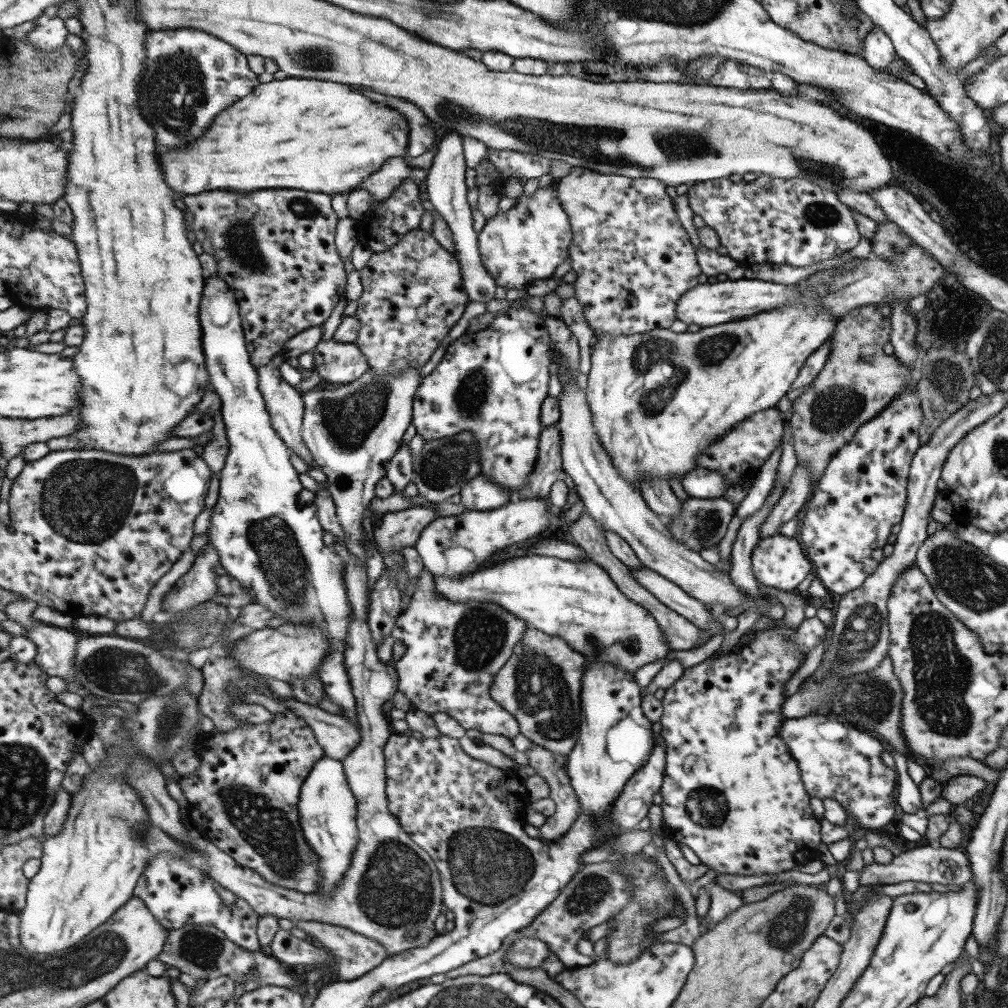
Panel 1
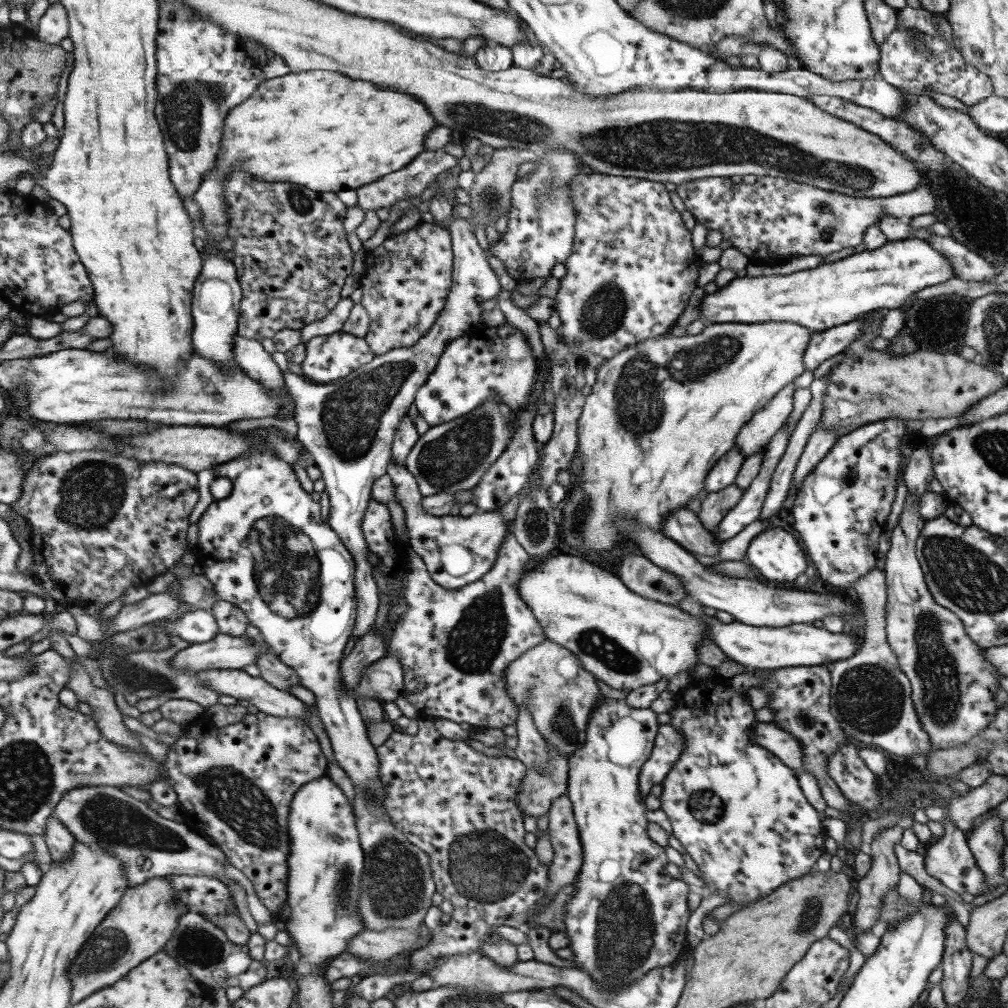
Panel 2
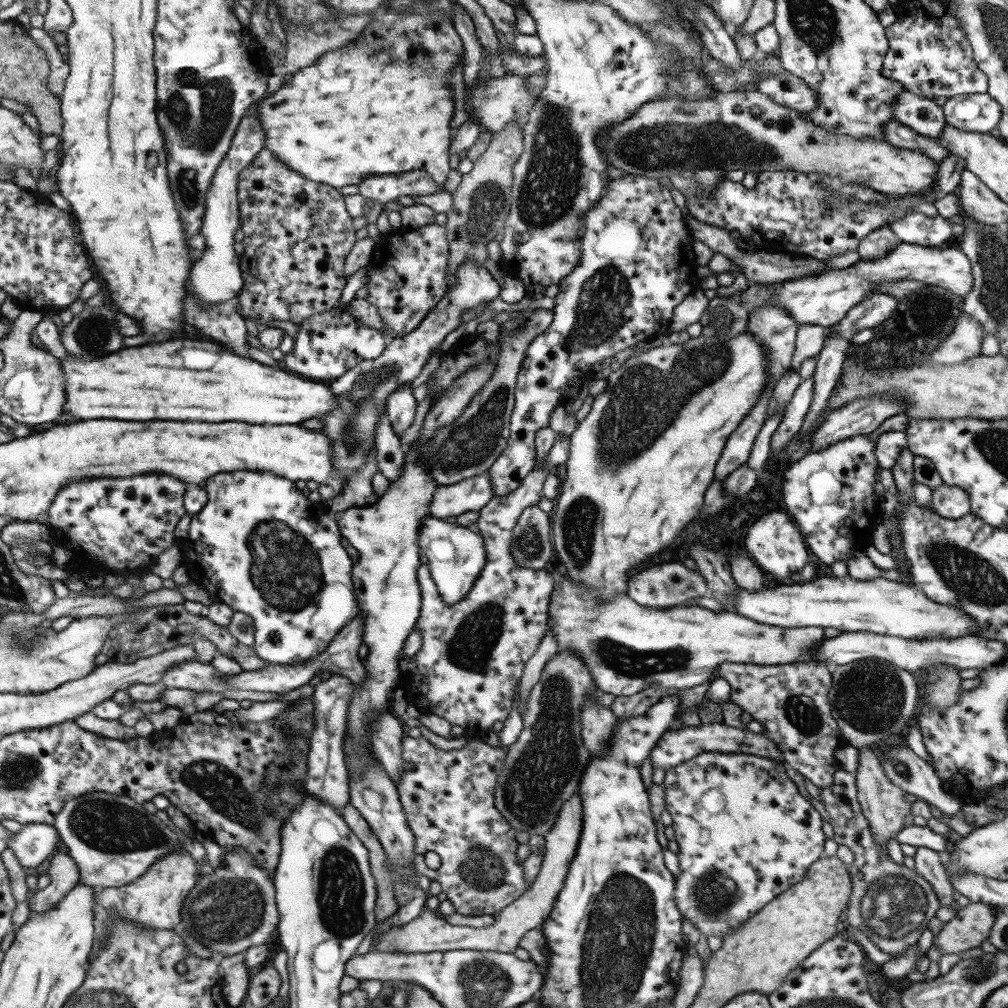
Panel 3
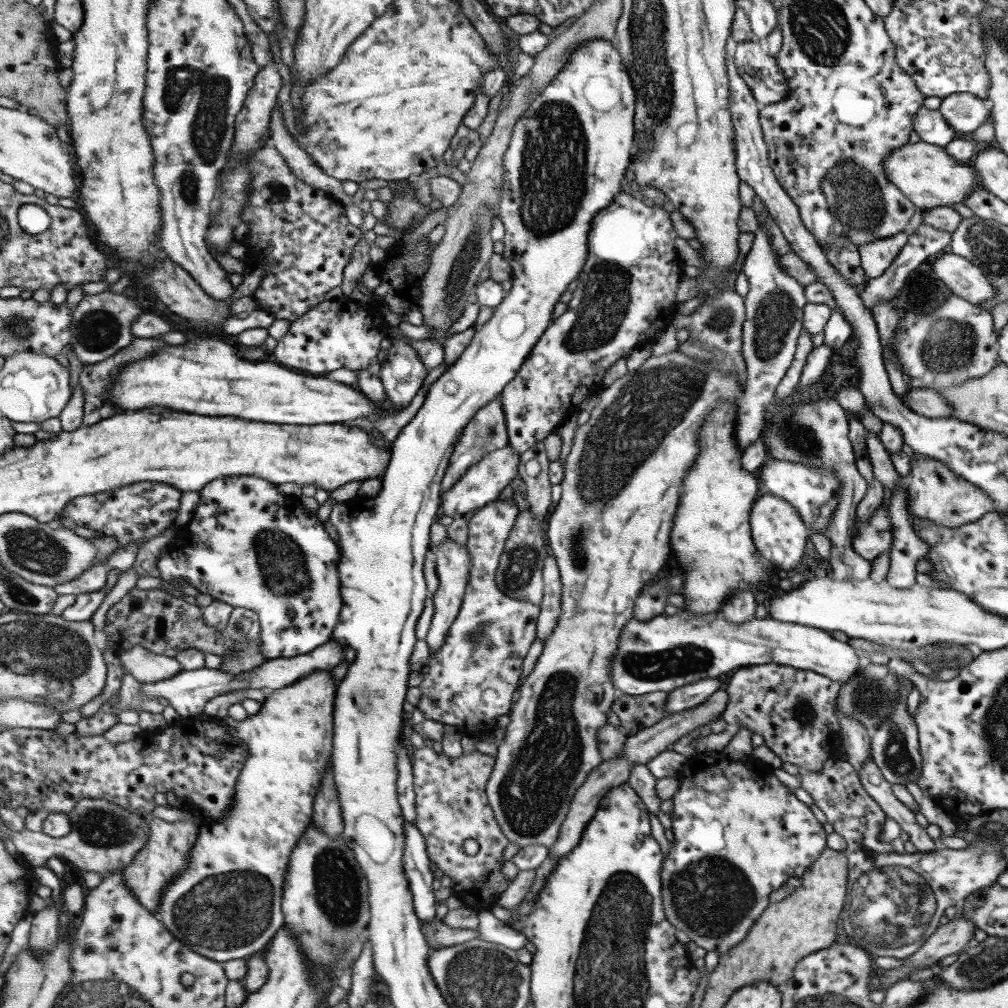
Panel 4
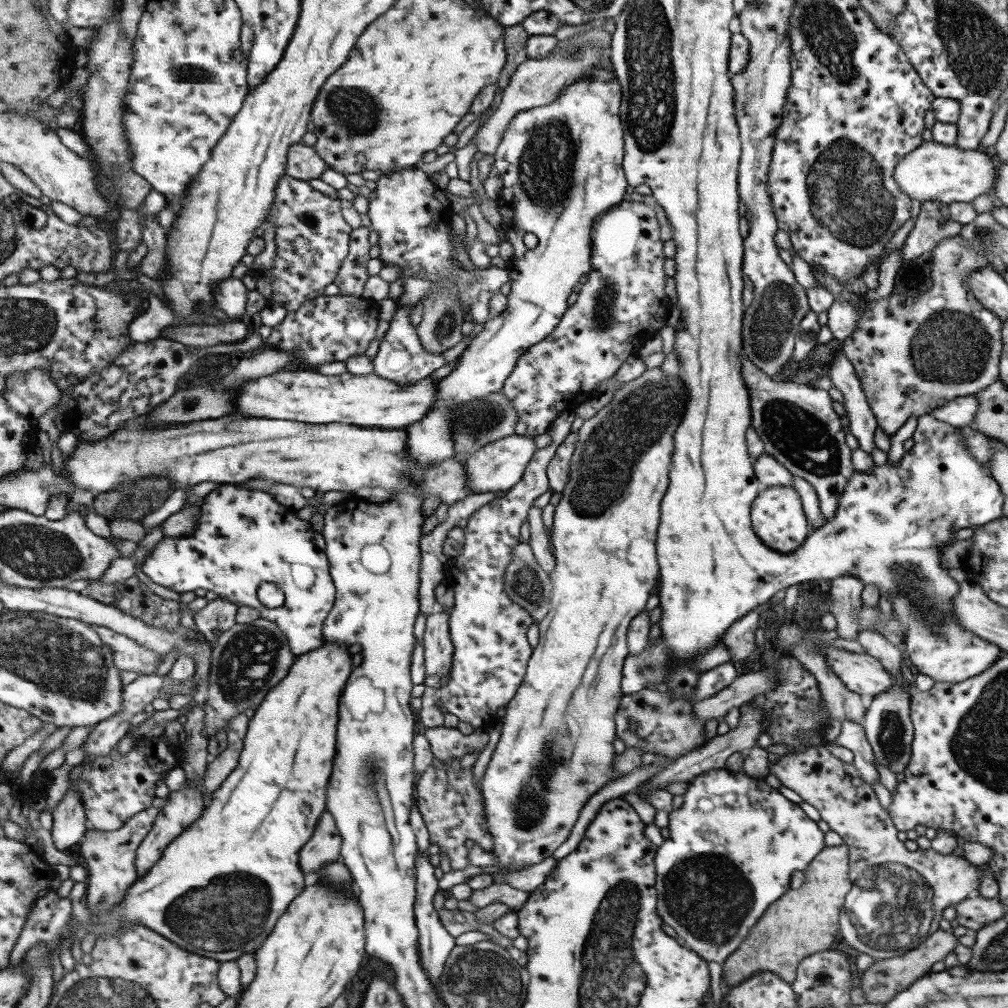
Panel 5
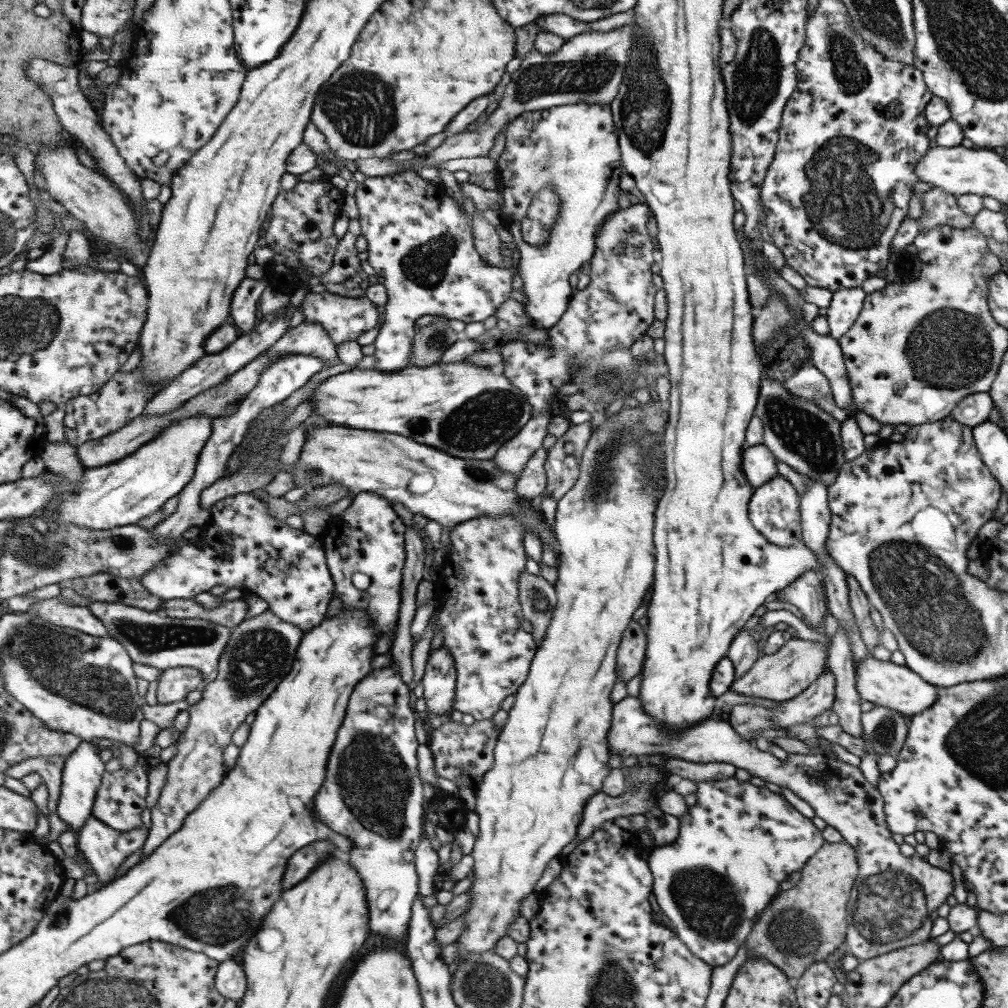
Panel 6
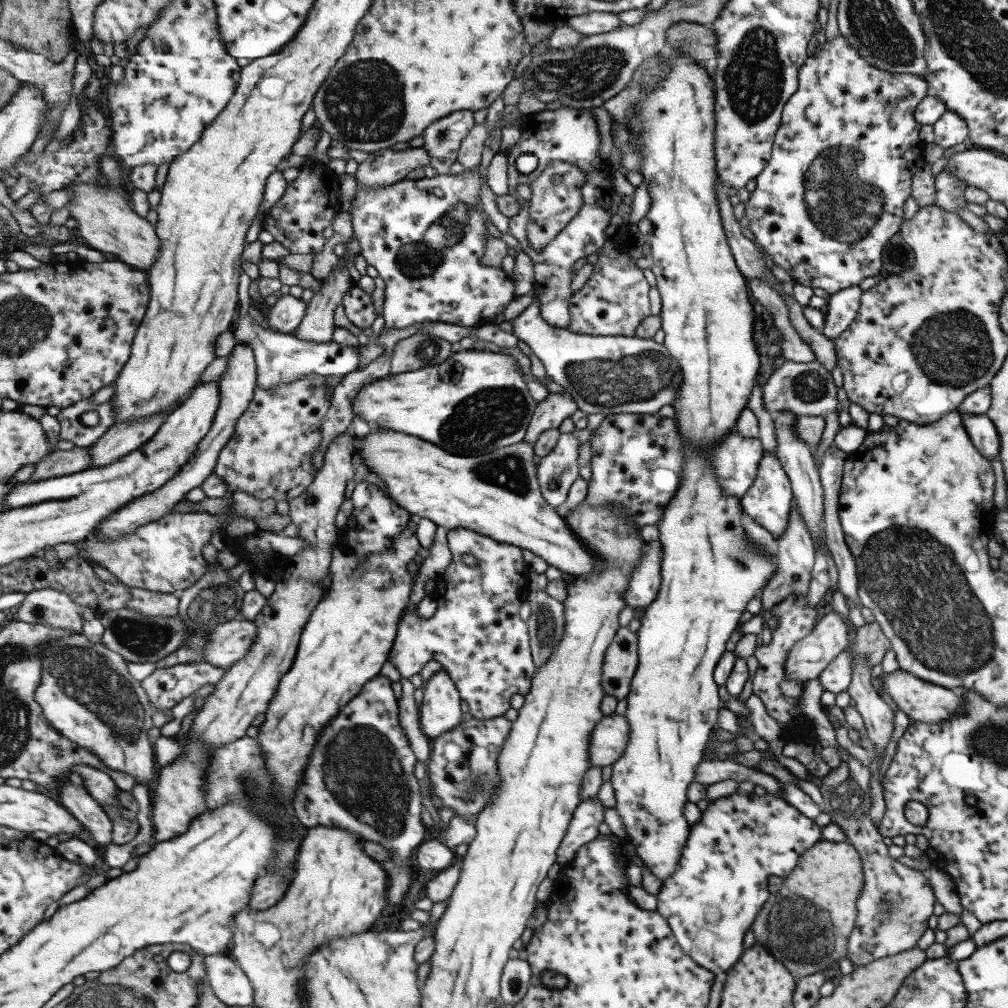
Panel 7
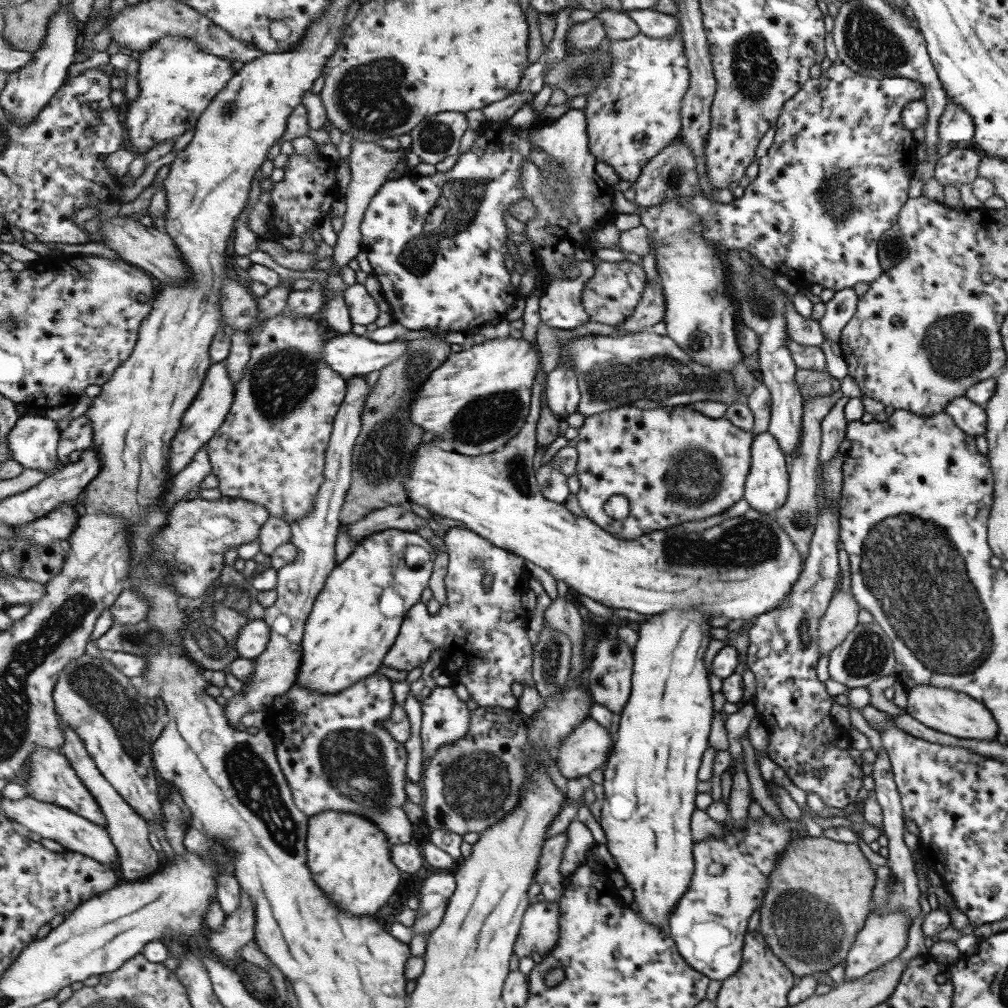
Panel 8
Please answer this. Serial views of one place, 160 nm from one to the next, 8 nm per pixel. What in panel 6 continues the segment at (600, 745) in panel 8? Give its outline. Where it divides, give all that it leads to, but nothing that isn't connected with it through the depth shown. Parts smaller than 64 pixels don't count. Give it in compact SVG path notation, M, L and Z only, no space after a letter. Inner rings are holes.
M626 696L612 706L607 747L609 755L622 758L663 754L668 759L685 762L706 764L708 761L718 761L731 764L747 770L751 777L787 788L807 802L814 815L833 827L855 852L858 871L849 901L844 942L849 947L849 954L859 962L925 942L930 937L929 930L937 916L937 907L945 904L952 892L951 873L933 867L927 860L915 855L905 858L899 853L884 821L881 796L863 778L857 766L847 765L824 752L812 756L787 754L785 762L780 762L769 752L761 752L752 743L739 738L727 721L715 721L711 717L687 729L669 731L661 727L655 718L643 713L639 696Z

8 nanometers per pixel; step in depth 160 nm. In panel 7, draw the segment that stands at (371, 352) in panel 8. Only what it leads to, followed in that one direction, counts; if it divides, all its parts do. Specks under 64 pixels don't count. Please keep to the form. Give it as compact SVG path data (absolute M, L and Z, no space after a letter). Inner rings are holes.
M249 314L237 321L234 333L238 341L253 347L257 359L257 384L258 387L267 390L283 384L294 385L297 380L303 380L307 376L344 376L357 371L361 366L361 349L364 346L341 346L335 339L322 343L303 340L292 333L280 333L271 328L262 328Z

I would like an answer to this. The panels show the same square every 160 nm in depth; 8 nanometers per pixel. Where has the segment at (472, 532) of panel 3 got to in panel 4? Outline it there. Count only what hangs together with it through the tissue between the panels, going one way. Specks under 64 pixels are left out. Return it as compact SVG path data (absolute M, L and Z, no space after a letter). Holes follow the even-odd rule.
M447 537L441 546L432 546L431 544L431 552L436 556L435 568L439 578L439 587L430 597L435 603L436 611L426 638L429 657L438 650L442 650L450 628L458 617L460 602L462 601L463 593L466 591L468 572L470 569L468 552L465 545L459 546L459 543L455 542L452 538Z

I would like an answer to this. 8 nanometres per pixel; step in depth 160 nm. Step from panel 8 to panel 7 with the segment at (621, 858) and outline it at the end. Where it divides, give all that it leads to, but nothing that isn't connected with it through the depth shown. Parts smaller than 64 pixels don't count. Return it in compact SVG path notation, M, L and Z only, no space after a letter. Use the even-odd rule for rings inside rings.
M676 48L667 50L662 57L668 62L670 68L668 68L666 77L663 80L660 80L660 82L658 82L658 84L656 84L650 92L647 94L642 92L639 81L636 80L636 77L633 77L623 90L619 91L613 98L601 103L602 108L608 112L609 116L611 116L615 122L621 123L632 134L630 143L642 156L642 165L639 167L637 172L642 175L643 181L641 183L646 184L649 196L651 197L650 207L647 209L644 216L647 220L649 220L649 222L651 222L650 233L647 235L645 243L649 244L649 250L651 251L649 258L653 260L650 270L653 275L655 275L656 289L659 292L659 297L661 297L661 312L658 316L661 323L660 328L664 334L662 343L665 345L667 352L676 360L677 364L679 364L679 368L681 369L681 385L671 406L673 406L676 411L676 418L673 419L676 420L678 433L684 442L686 460L684 460L682 468L682 482L680 482L675 496L665 507L665 511L663 511L661 519L659 519L659 521L655 524L659 531L657 542L659 542L660 547L662 548L662 565L660 570L661 582L655 600L650 602L644 610L639 611L640 627L635 632L636 653L638 658L637 666L635 667L635 672L630 680L631 684L629 692L625 697L626 710L624 716L625 721L627 721L627 725L629 725L629 735L627 735L627 744L625 744L623 756L621 756L621 758L619 758L619 760L611 766L610 778L613 796L615 797L614 808L617 810L617 814L623 823L623 828L625 828L625 832L627 833L628 837L626 841L633 845L633 848L635 849L635 856L641 859L641 863L643 863L643 865L648 868L649 872L651 872L651 874L660 881L667 880L675 872L675 870L677 870L677 863L679 863L680 858L679 855L681 855L681 849L683 849L688 832L690 831L690 826L687 824L682 811L683 805L688 801L687 798L685 798L685 791L687 791L687 787L689 787L689 784L693 781L693 771L695 770L695 767L703 760L703 749L705 749L707 739L709 739L712 730L718 727L716 718L720 708L720 701L719 694L717 693L718 686L712 679L714 666L717 664L721 653L726 651L725 642L727 642L727 639L731 636L731 632L733 632L737 624L740 624L739 616L741 616L741 613L744 612L745 604L749 602L749 600L753 600L756 596L761 595L762 588L765 586L767 580L771 578L772 572L774 571L772 559L768 558L766 554L762 554L762 552L758 550L758 546L754 546L754 544L750 544L750 542L746 540L741 524L744 514L740 507L739 498L731 496L730 494L725 494L722 491L722 488L718 485L716 476L714 476L714 472L712 471L712 468L710 468L710 464L708 464L707 459L708 452L719 442L719 439L723 435L726 435L729 431L733 432L735 421L739 416L739 411L743 410L743 407L746 407L745 403L747 402L747 397L751 392L751 387L753 386L753 382L755 382L757 372L759 372L759 357L755 344L752 343L752 324L755 318L759 316L759 311L750 298L750 293L747 289L747 279L739 273L739 270L735 265L735 261L733 261L731 251L729 251L729 245L727 245L727 238L725 238L725 233L723 233L717 201L713 191L714 180L717 179L713 148L713 81L711 81L711 78L708 78L706 75L705 67L701 68L700 66L697 66L695 60L685 56L682 52L680 52L680 50L676 50Z

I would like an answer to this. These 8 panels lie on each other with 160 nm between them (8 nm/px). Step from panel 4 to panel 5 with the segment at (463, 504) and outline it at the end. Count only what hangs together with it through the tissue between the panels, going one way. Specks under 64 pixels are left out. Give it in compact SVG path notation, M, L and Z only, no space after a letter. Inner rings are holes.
M518 434L506 436L505 438L490 442L482 446L477 452L468 456L463 461L466 470L466 479L470 488L469 495L508 491L516 482L519 482L527 463L531 461L532 454L536 451L535 440L522 437Z

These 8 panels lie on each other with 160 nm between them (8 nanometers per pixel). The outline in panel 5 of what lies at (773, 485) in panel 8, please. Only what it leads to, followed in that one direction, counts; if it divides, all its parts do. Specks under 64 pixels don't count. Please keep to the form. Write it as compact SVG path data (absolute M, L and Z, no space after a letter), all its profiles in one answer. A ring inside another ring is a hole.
M760 487L750 505L750 523L753 532L763 541L763 544L777 552L791 552L810 533L799 495L793 487Z

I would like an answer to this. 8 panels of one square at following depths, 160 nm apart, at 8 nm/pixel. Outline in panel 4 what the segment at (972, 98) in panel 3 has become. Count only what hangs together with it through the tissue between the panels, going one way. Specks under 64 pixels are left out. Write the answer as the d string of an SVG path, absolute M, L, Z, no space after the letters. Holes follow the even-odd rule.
M953 93L942 98L938 111L955 133L972 133L989 114L983 100L969 93Z

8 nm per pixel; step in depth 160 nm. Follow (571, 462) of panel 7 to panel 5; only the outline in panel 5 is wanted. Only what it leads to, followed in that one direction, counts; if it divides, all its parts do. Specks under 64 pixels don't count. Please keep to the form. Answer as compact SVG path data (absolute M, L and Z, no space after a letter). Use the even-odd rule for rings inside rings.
M570 432L563 442L554 450L554 454L546 464L546 477L548 478L548 488L556 496L565 486L569 474L569 465L572 452L574 451L578 434Z

